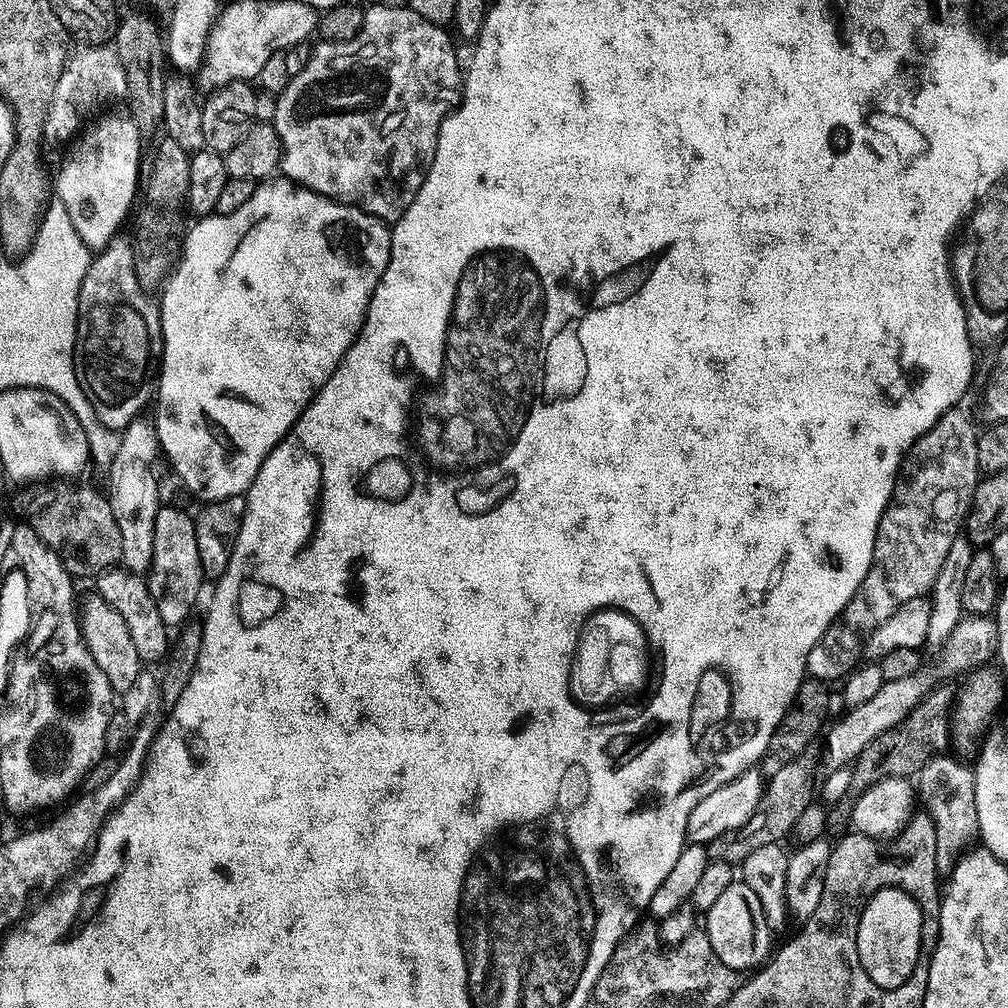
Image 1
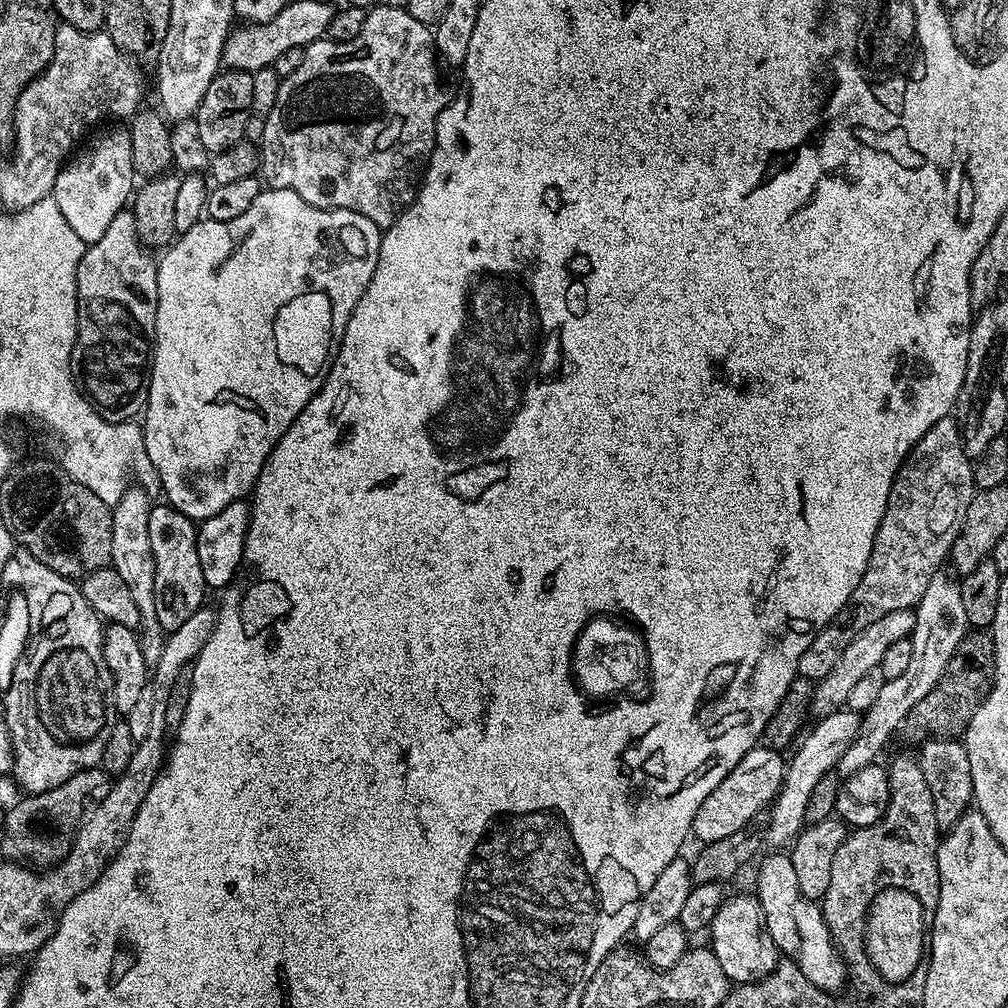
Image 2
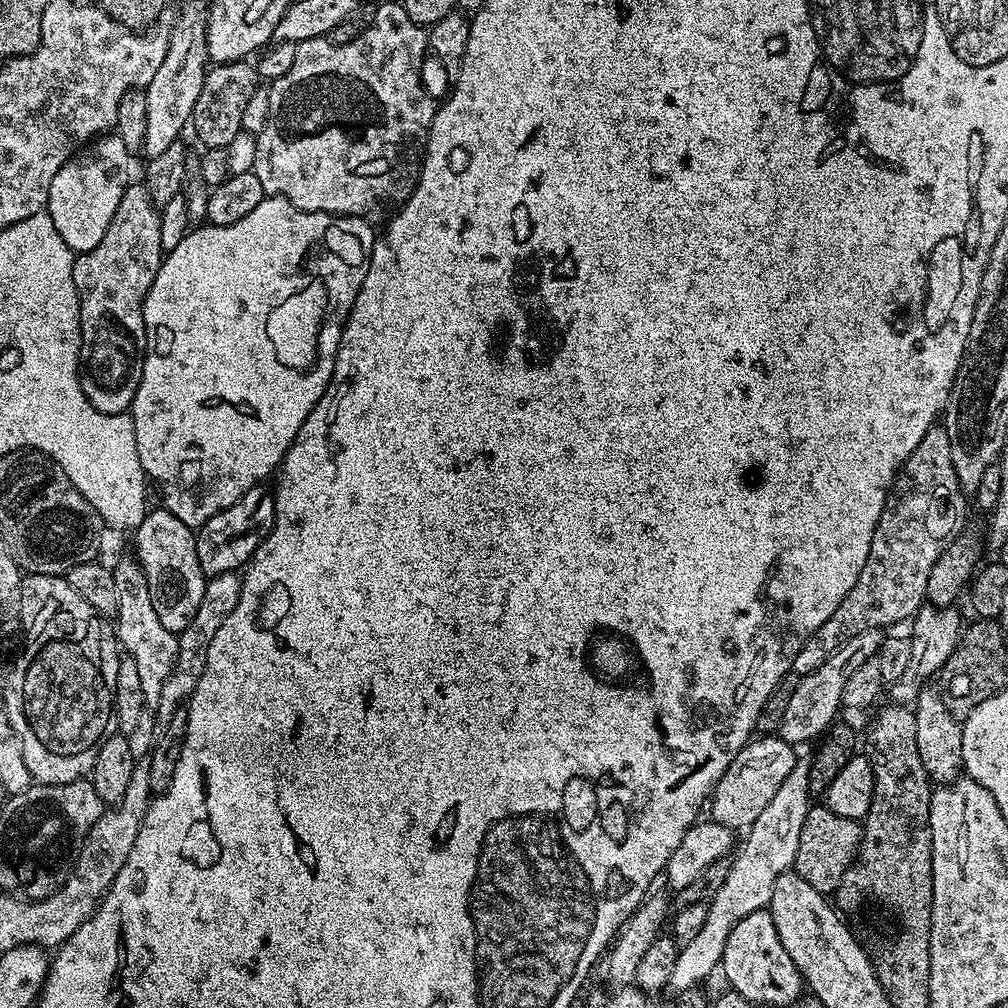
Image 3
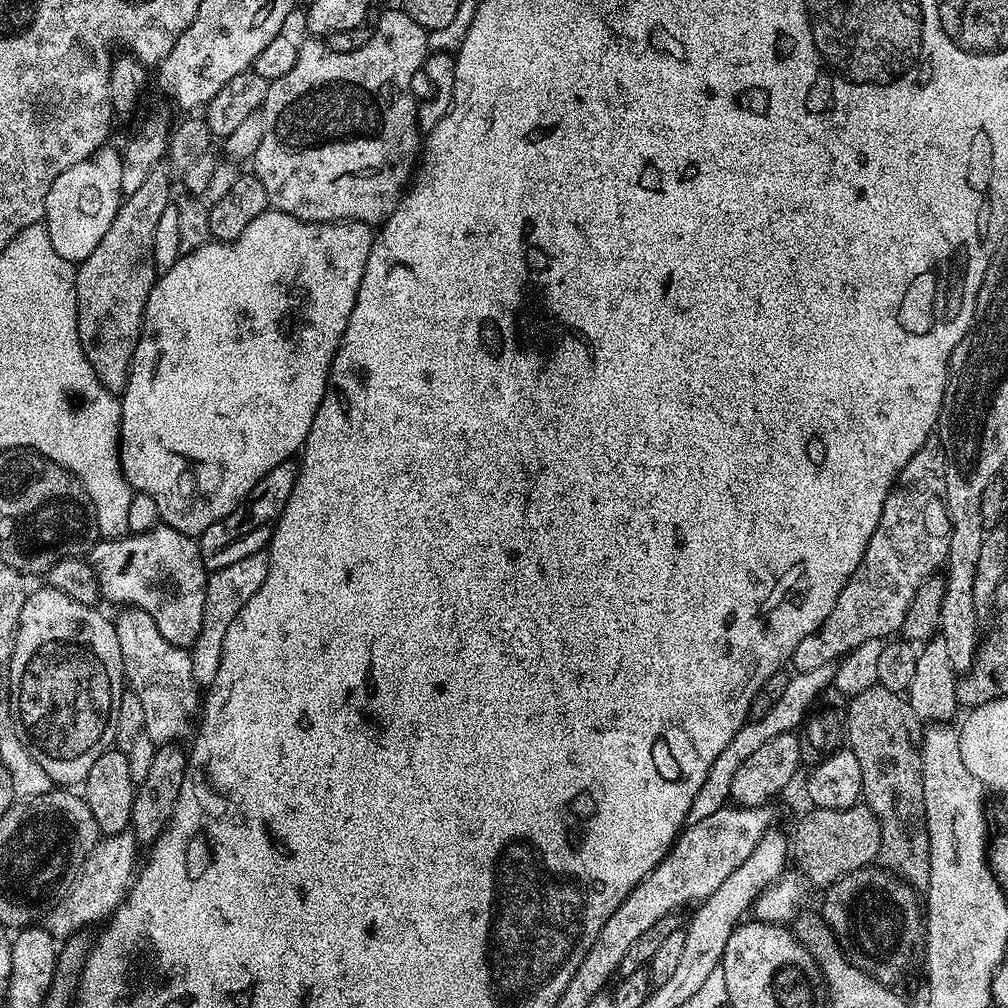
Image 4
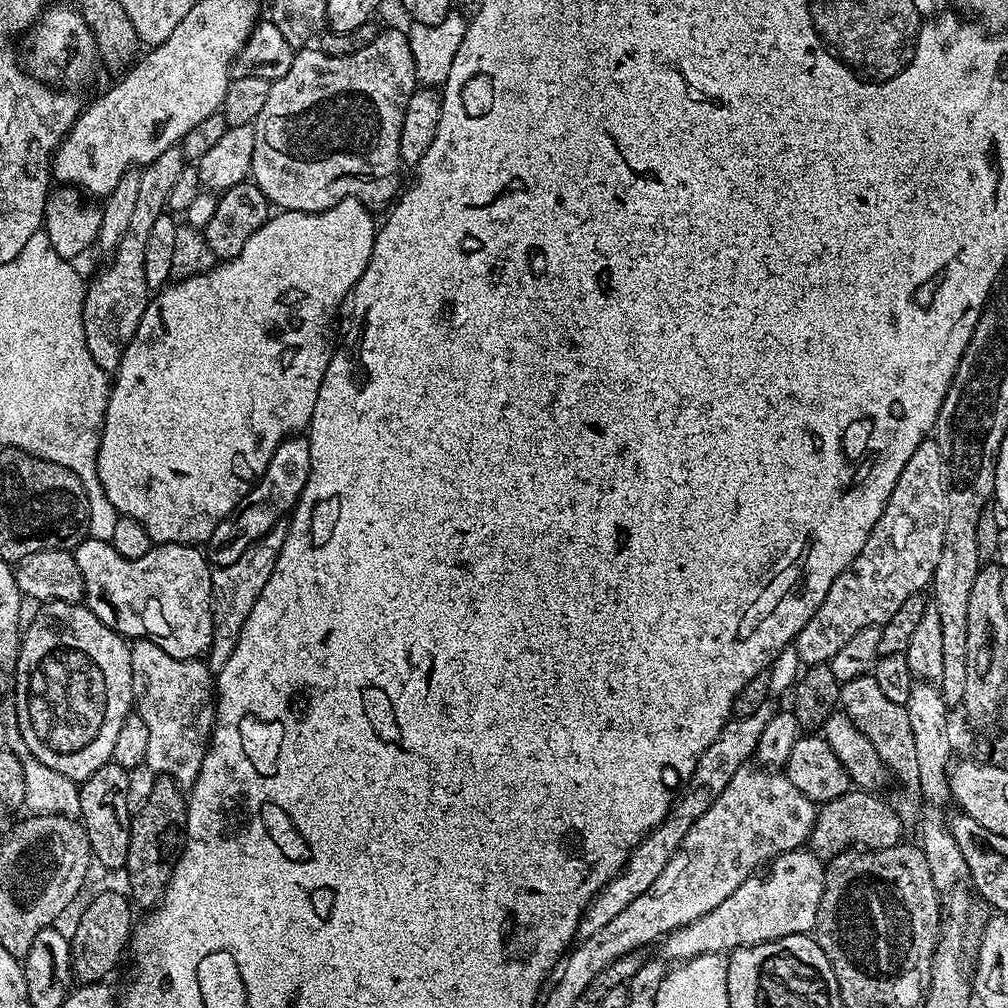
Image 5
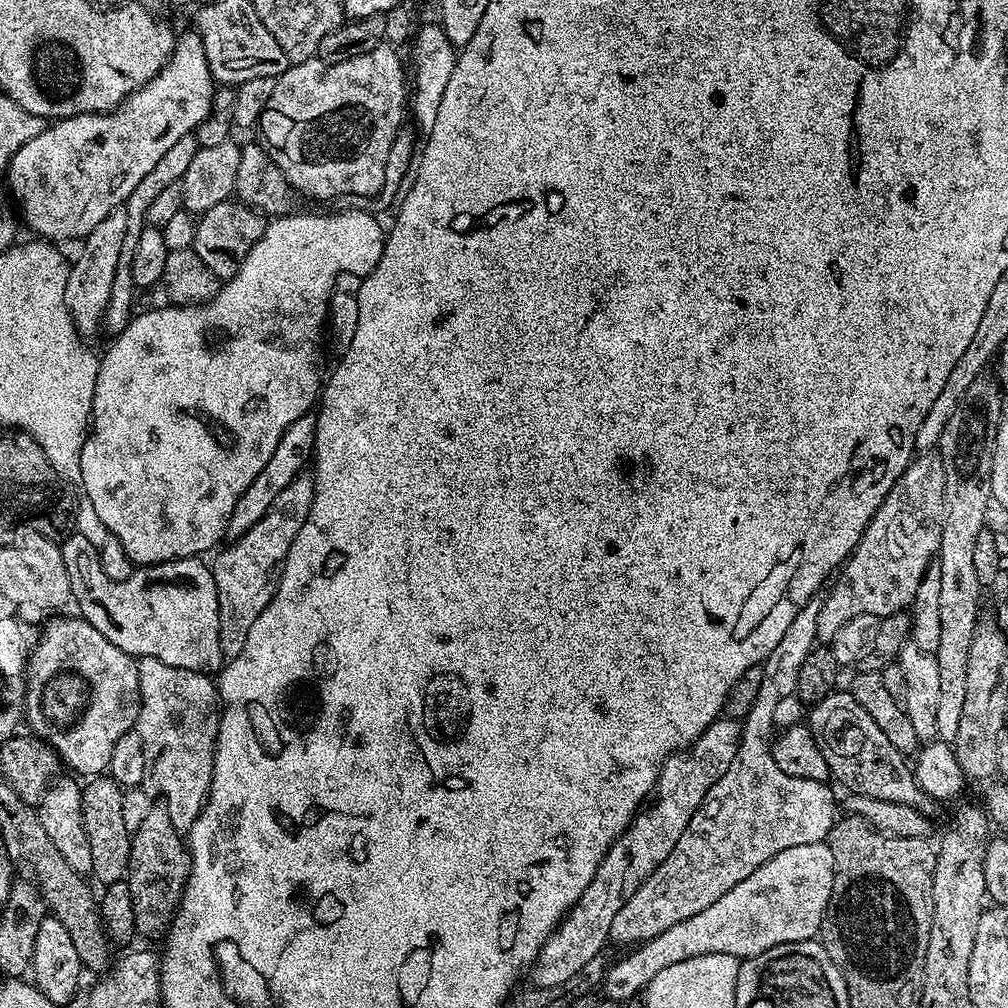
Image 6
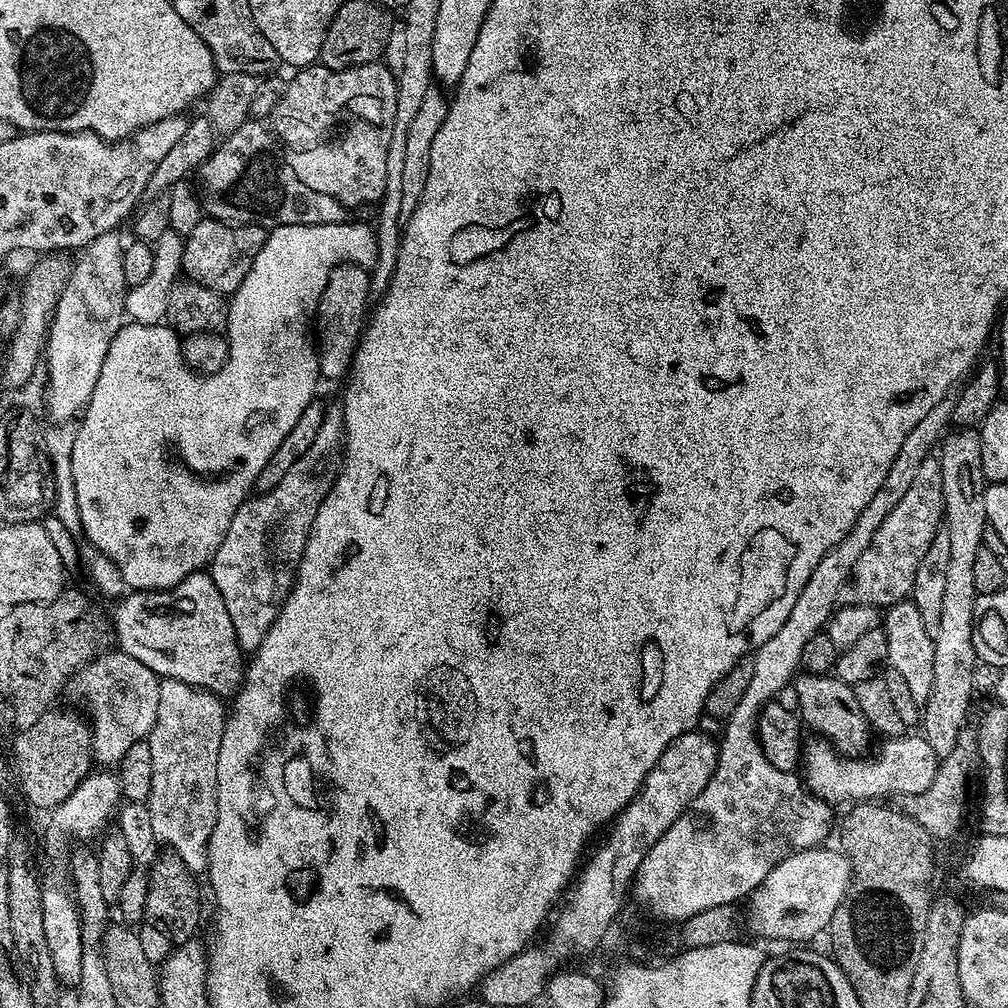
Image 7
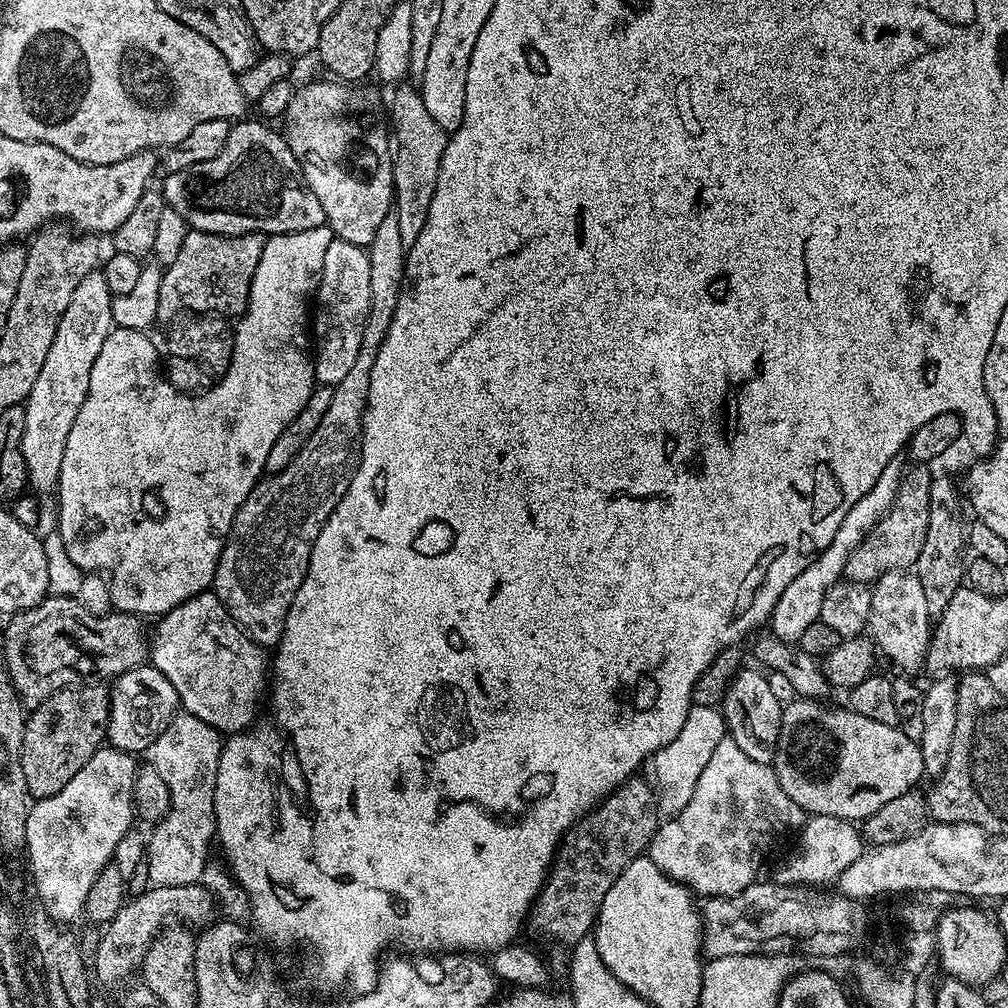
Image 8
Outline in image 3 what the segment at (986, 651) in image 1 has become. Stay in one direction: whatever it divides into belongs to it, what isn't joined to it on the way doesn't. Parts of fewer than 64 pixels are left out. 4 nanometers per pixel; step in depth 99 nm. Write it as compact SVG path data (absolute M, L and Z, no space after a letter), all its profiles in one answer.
M797 762L794 770L782 782L782 787L770 798L766 810L754 818L754 822L746 830L748 836L744 845L735 849L731 857L729 874L719 887L718 892L707 902L706 922L690 944L680 949L674 962L674 971L670 974L668 988L671 991L684 992L695 984L700 984L712 971L721 967L726 950L726 938L730 938L730 930L746 918L746 914L754 914L767 909L770 894L774 894L774 882L784 872L789 871L796 863L798 854L798 838L802 838L802 822L806 822L806 814L810 807L808 790L807 763Z

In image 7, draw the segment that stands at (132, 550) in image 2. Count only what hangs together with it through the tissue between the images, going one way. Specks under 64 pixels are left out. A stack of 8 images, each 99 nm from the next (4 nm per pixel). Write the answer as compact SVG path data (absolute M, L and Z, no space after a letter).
M161 679L158 690L158 718L154 722L147 742L150 746L150 794L147 806L155 839L164 843L189 872L200 874L208 867L208 843L216 821L218 798L218 750L222 746L222 734L226 719L226 704L221 697L195 688L186 682Z

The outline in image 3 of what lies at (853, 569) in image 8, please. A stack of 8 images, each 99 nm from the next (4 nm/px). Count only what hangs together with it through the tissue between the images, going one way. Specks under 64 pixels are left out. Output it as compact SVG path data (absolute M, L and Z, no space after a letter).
M934 426L926 430L926 438L918 442L918 446L910 454L910 458L900 471L896 473L896 481L890 486L888 497L880 509L880 517L876 523L876 529L872 531L872 541L870 542L870 554L866 556L866 566L862 566L862 574L858 574L858 582L854 582L854 590L850 594L842 596L842 606L818 626L818 630L798 650L798 654L792 663L792 672L797 677L810 674L830 658L842 644L854 634L862 630L878 628L888 630L891 624L900 624L911 621L919 611L921 605L926 600L926 581L930 578L930 570L934 562L938 562L938 557L942 555L942 550L950 546L956 537L965 531L964 515L968 512L966 493L960 487L958 478L954 474L954 462L950 456L950 438L946 438L946 430L942 426Z

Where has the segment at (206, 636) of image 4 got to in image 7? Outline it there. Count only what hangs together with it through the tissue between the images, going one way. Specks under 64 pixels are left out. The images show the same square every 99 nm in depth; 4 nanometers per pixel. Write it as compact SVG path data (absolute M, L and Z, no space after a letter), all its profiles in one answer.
M329 407L310 450L286 470L278 486L244 501L230 522L230 530L226 530L226 538L222 538L222 546L212 556L210 575L222 602L226 602L226 614L230 614L241 653L256 651L292 590L314 514L318 514L318 506L340 473L343 442L344 409Z

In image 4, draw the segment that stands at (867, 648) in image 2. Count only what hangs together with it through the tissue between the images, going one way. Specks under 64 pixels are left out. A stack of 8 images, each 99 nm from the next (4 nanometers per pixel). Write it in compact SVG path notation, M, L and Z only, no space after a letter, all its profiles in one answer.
M835 663L789 675L786 690L782 690L782 698L778 698L778 702L774 702L774 706L770 706L770 710L762 714L762 718L749 719L748 723L742 726L742 730L738 730L738 734L730 738L730 744L726 746L726 750L722 750L722 754L714 758L714 766L710 766L710 774L706 774L706 782L702 782L702 790L694 794L694 802L688 811L687 823L702 822L702 818L710 818L714 810L725 807L732 794L732 783L734 774L738 774L738 766L742 766L742 762L746 762L746 758L750 758L750 754L755 754L761 746L766 746L770 738L778 738L778 734L796 732L803 725L804 719L808 717L812 703L828 689L835 678Z

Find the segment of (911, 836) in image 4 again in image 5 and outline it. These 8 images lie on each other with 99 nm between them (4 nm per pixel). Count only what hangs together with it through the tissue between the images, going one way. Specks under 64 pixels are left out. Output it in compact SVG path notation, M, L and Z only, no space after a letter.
M875 675L859 676L846 680L840 686L840 708L848 713L848 717L874 742L874 750L878 750L878 758L888 767L889 773L900 783L901 792L894 799L896 813L905 825L912 824L920 816L920 779L918 778L918 753L914 750L914 734L910 730L910 714L907 707L898 702L890 702L886 693L878 686Z

